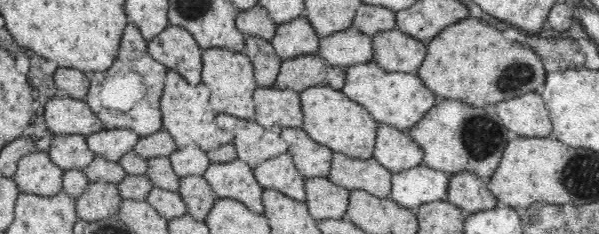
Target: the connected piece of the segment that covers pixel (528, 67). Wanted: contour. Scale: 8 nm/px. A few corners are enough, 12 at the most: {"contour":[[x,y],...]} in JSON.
{"contour":[[475,18],[426,43],[416,75],[485,108],[540,91],[541,56]]}

